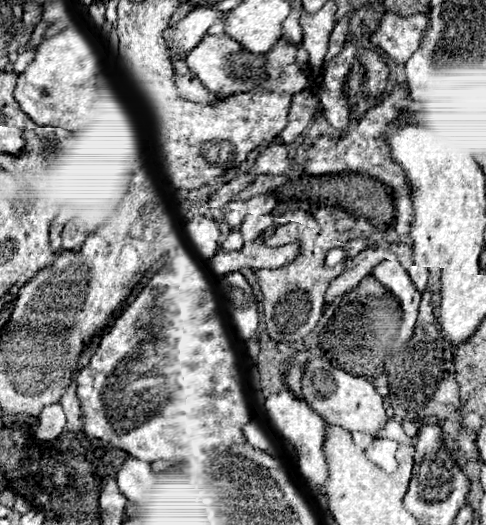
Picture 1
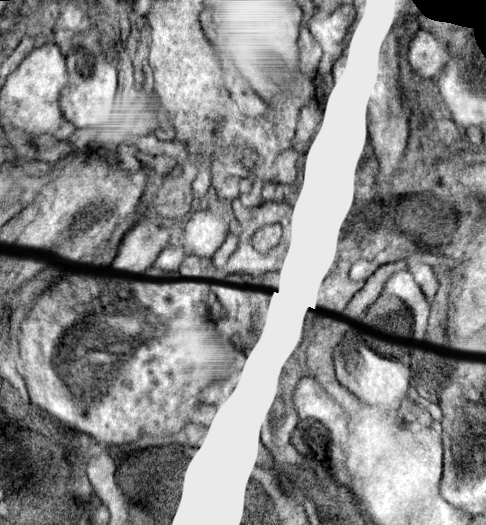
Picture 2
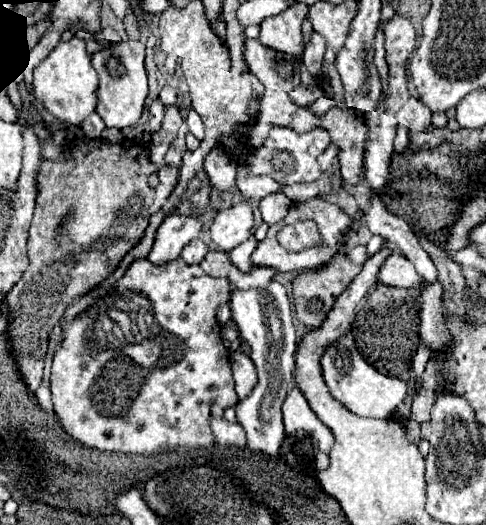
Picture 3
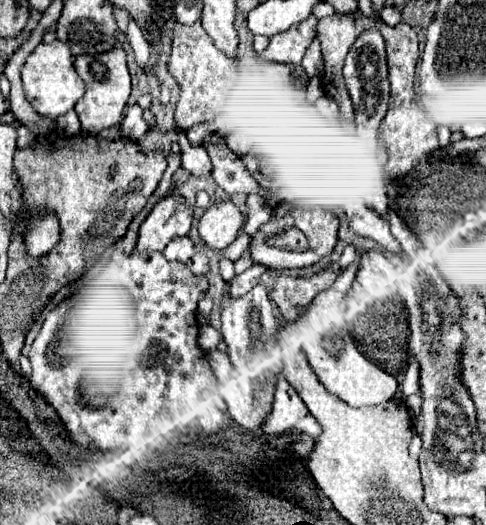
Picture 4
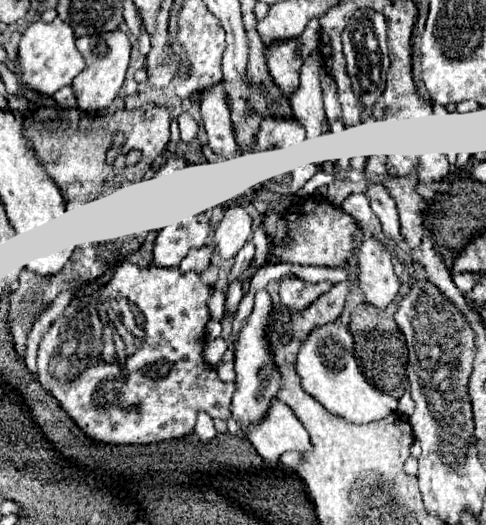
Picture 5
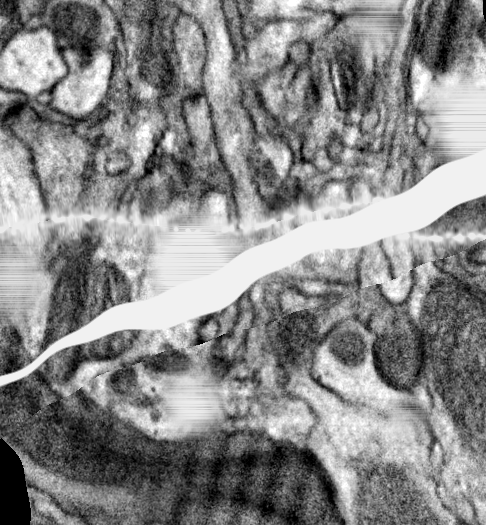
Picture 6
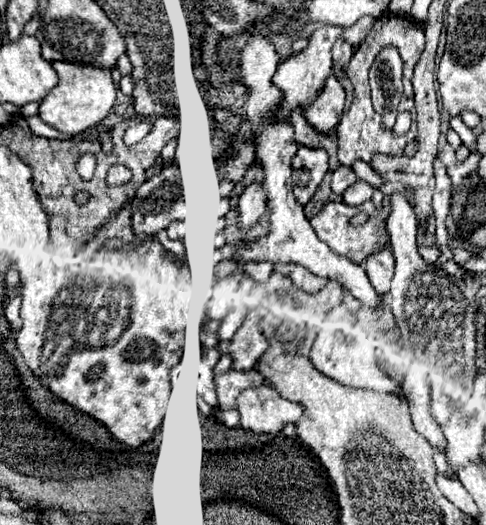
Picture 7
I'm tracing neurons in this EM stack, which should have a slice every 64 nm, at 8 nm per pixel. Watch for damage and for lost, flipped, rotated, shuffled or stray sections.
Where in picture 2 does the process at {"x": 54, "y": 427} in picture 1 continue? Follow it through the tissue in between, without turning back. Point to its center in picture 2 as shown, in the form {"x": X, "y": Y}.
{"x": 17, "y": 380}

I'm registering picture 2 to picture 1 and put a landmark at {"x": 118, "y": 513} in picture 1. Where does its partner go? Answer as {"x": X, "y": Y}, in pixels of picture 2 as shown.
{"x": 88, "y": 500}

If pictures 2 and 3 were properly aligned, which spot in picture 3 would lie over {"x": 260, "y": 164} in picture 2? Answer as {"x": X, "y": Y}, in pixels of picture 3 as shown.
{"x": 291, "y": 163}

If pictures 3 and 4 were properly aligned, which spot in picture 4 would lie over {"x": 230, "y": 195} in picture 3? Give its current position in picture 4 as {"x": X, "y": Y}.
{"x": 212, "y": 195}

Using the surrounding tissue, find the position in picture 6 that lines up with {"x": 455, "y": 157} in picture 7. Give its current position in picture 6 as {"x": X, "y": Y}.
{"x": 423, "y": 148}

